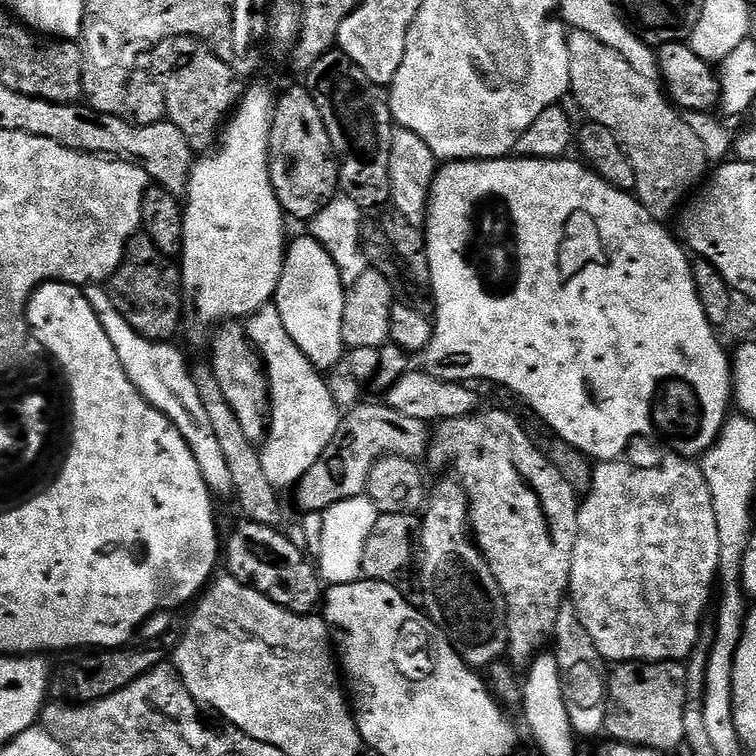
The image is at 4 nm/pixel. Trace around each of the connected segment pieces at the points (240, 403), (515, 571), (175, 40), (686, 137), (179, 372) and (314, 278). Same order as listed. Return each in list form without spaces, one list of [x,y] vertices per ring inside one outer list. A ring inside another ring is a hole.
[[[224,322],[215,332],[216,337],[212,340],[212,360],[210,359],[214,378],[218,378],[218,387],[222,394],[226,394],[226,402],[230,402],[230,410],[234,410],[246,438],[253,442],[263,441],[268,435],[272,411],[272,393],[268,390],[268,373],[264,362],[260,359],[260,353],[252,344],[248,329],[243,323]]]
[[[492,408],[489,412],[477,410],[470,416],[439,421],[431,433],[426,460],[429,460],[436,468],[444,468],[449,464],[456,471],[453,472],[455,479],[459,480],[461,486],[466,490],[471,535],[474,537],[476,545],[480,547],[481,554],[486,558],[486,562],[502,590],[504,601],[508,607],[507,655],[513,665],[520,666],[520,664],[523,664],[523,666],[528,666],[536,656],[545,651],[546,646],[544,646],[544,643],[547,640],[549,643],[553,639],[560,607],[563,606],[566,602],[566,597],[569,595],[570,566],[574,558],[574,542],[578,538],[578,514],[580,513],[578,494],[570,486],[570,482],[566,482],[566,478],[562,478],[562,474],[558,474],[558,470],[554,470],[554,466],[550,466],[550,462],[540,453],[538,446],[534,446],[534,442],[528,437],[528,430],[523,423],[519,419],[515,420],[510,413],[503,412],[500,408]]]
[[[172,36],[163,40],[150,55],[151,71],[166,94],[168,120],[186,134],[193,153],[207,153],[217,143],[222,125],[242,99],[241,81],[204,41],[192,36]]]
[[[575,30],[569,31],[568,45],[571,99],[580,103],[591,123],[606,126],[627,148],[628,157],[636,168],[634,192],[640,205],[657,218],[675,213],[685,203],[688,191],[695,189],[709,171],[710,161],[702,141],[670,103],[661,85],[636,73],[622,54],[610,50],[610,46],[598,42],[598,38]]]
[[[89,287],[86,295],[94,314],[98,314],[98,322],[102,322],[102,330],[106,330],[106,338],[110,338],[114,345],[114,354],[118,354],[118,362],[122,362],[126,378],[130,378],[142,398],[146,398],[146,402],[157,408],[178,430],[178,434],[186,438],[194,454],[194,462],[198,462],[198,470],[202,470],[202,478],[209,490],[217,497],[229,495],[232,492],[230,470],[226,470],[226,458],[222,458],[218,438],[214,438],[214,430],[210,430],[210,418],[202,406],[202,398],[198,398],[198,386],[192,377],[192,368],[184,361],[183,354],[175,348],[175,343],[151,340],[138,334],[138,330],[134,330],[134,326],[130,326],[130,322],[118,314],[103,287]]]
[[[304,234],[293,244],[291,241],[287,245],[274,306],[282,318],[282,326],[286,326],[286,334],[294,338],[294,346],[298,346],[302,354],[306,354],[306,358],[310,358],[310,362],[324,374],[328,374],[346,356],[342,338],[345,295],[346,286],[338,274],[338,266],[334,266],[334,258],[326,254],[326,250],[314,237]]]

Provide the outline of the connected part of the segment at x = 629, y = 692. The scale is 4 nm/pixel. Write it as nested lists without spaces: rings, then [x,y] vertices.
[[[678,660],[651,662],[620,662],[608,673],[608,713],[604,719],[604,732],[612,735],[618,744],[635,748],[649,748],[657,754],[672,752],[684,743],[682,713],[686,710],[686,670]]]

